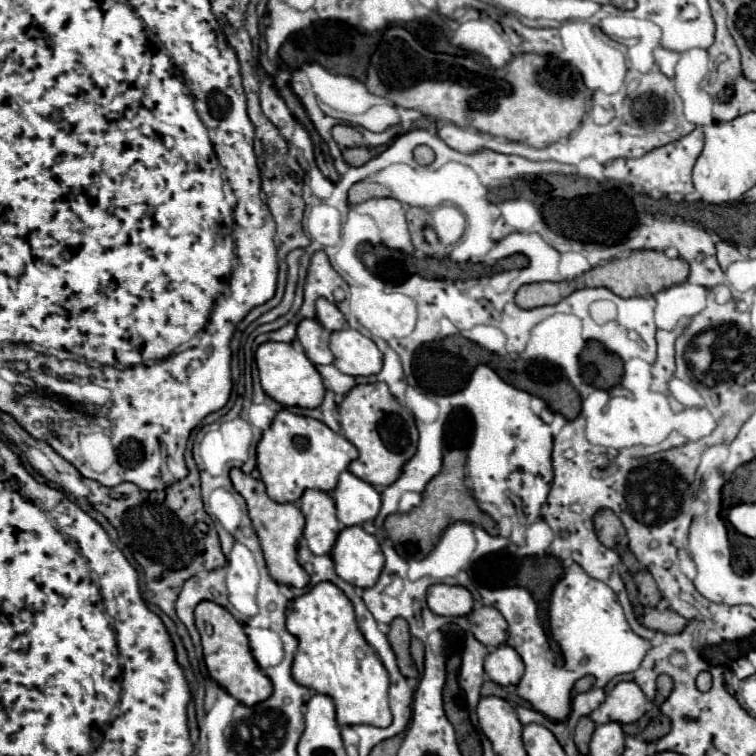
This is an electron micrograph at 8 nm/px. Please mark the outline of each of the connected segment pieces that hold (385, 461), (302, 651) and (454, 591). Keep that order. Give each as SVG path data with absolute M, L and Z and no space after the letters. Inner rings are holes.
M383 383L355 385L339 405L339 425L345 437L357 447L359 457L351 461L349 471L371 485L391 485L397 481L403 465L415 455L417 427L409 409L401 407Z
M325 581L293 599L287 613L287 629L299 641L293 661L293 679L315 693L329 695L335 703L337 723L341 727L361 723L373 727L391 725L387 669L383 669L383 663L359 633L351 601L339 587Z
M439 583L427 589L427 605L435 615L465 617L473 609L473 597L465 587Z

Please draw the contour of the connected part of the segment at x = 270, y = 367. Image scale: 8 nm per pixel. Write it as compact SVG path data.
M267 341L255 351L263 391L283 407L319 407L325 395L323 379L307 355L293 343Z

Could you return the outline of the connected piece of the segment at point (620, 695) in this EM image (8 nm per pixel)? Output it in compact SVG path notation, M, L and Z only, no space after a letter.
M621 681L615 685L615 689L607 695L605 703L601 703L589 717L597 723L635 723L637 719L643 717L647 705L647 697L635 685L633 681Z

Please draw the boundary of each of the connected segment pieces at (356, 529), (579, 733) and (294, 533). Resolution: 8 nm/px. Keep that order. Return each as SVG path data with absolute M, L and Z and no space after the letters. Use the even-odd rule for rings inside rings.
M359 525L345 527L339 533L337 543L335 543L333 551L331 551L331 559L335 563L337 575L343 581L347 581L347 583L351 583L355 587L363 587L363 589L373 587L377 583L377 579L381 575L381 569L383 569L383 563L385 563L385 557L381 553L381 547L379 547L377 539L373 535L369 535L369 533L365 533L363 527L359 527Z
M581 717L575 729L575 745L579 753L589 755L589 741L593 737L593 731L595 731L595 723L589 717Z
M235 467L231 469L231 481L233 481L233 487L237 489L237 493L247 503L249 517L253 521L255 533L257 533L261 549L265 553L269 575L277 583L283 583L283 585L289 585L289 587L305 587L309 583L309 575L299 565L299 561L297 561L297 549L295 549L295 543L301 537L303 525L305 525L305 519L303 519L303 513L299 511L299 507L293 505L293 503L271 501L271 497L267 497L263 481L255 479L255 477L247 475L247 473L243 473L241 469L235 469Z

